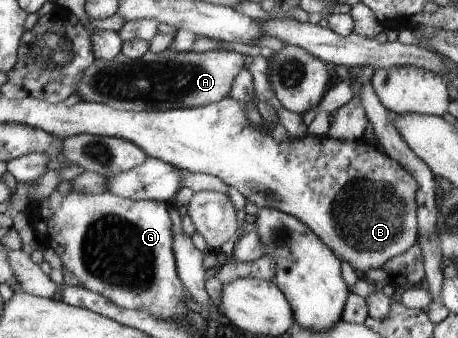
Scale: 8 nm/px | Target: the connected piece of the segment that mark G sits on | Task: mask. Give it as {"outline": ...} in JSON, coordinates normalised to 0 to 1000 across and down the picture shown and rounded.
{"outline":[[[120,559],[105,586],[72,592],[55,627],[76,686],[92,692],[105,710],[105,728],[131,760],[135,796],[162,811],[179,849],[236,879],[262,911],[323,920],[323,929],[358,947],[402,950],[417,923],[406,902],[410,861],[384,799],[369,604],[345,592],[290,595],[236,565],[153,568],[133,580]]]}

